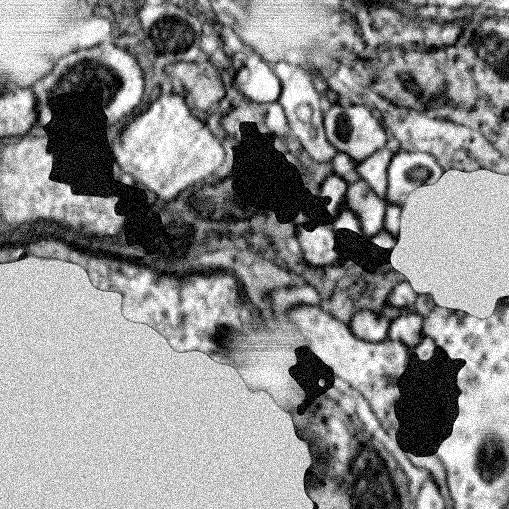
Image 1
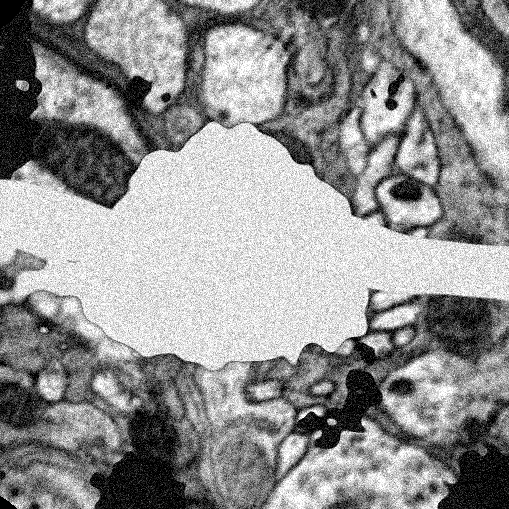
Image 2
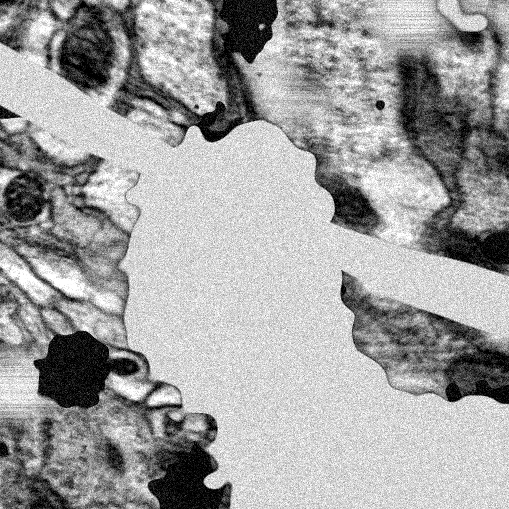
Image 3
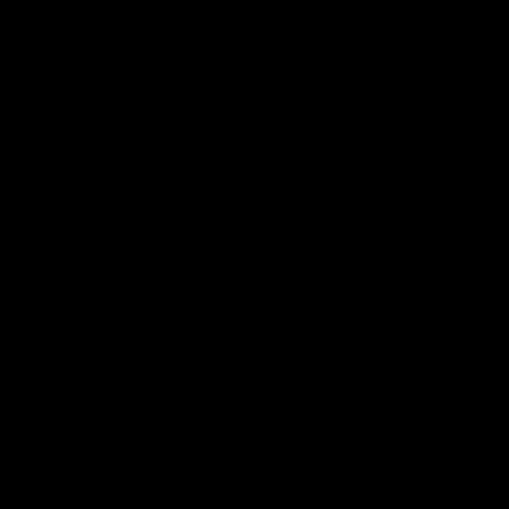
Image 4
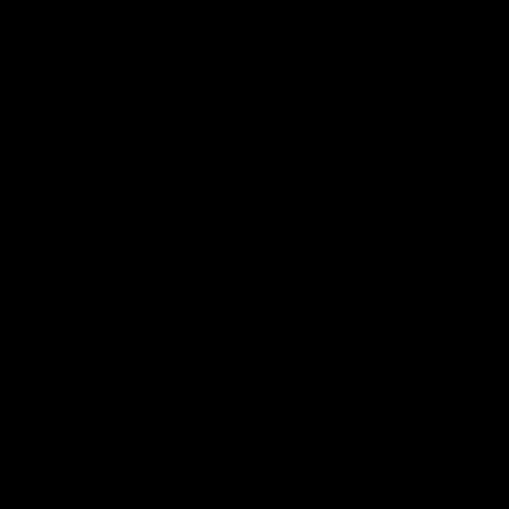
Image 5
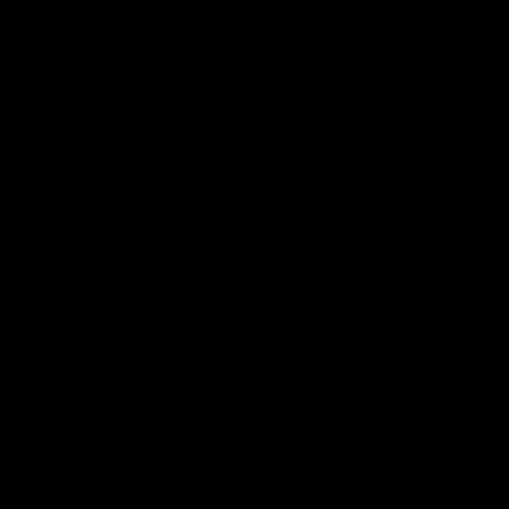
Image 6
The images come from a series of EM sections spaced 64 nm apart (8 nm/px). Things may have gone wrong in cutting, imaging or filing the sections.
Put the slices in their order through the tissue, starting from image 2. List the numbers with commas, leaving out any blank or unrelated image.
2, 3, 1

